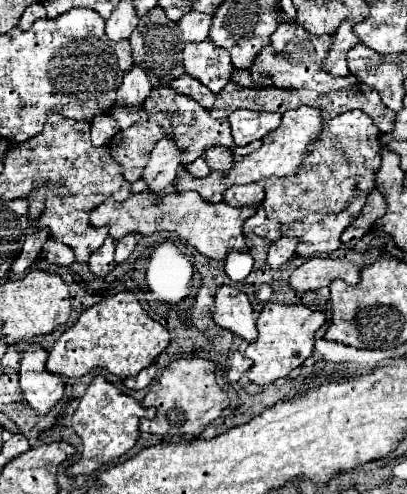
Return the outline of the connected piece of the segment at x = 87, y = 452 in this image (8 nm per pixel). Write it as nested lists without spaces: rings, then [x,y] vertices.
[[[96,375],[92,383],[86,387],[84,397],[80,399],[78,409],[72,415],[72,429],[80,437],[82,447],[78,451],[78,459],[66,467],[66,475],[88,475],[100,469],[102,465],[122,457],[128,449],[134,447],[138,439],[138,419],[146,417],[146,409],[132,399],[130,395],[116,389],[104,375]]]

